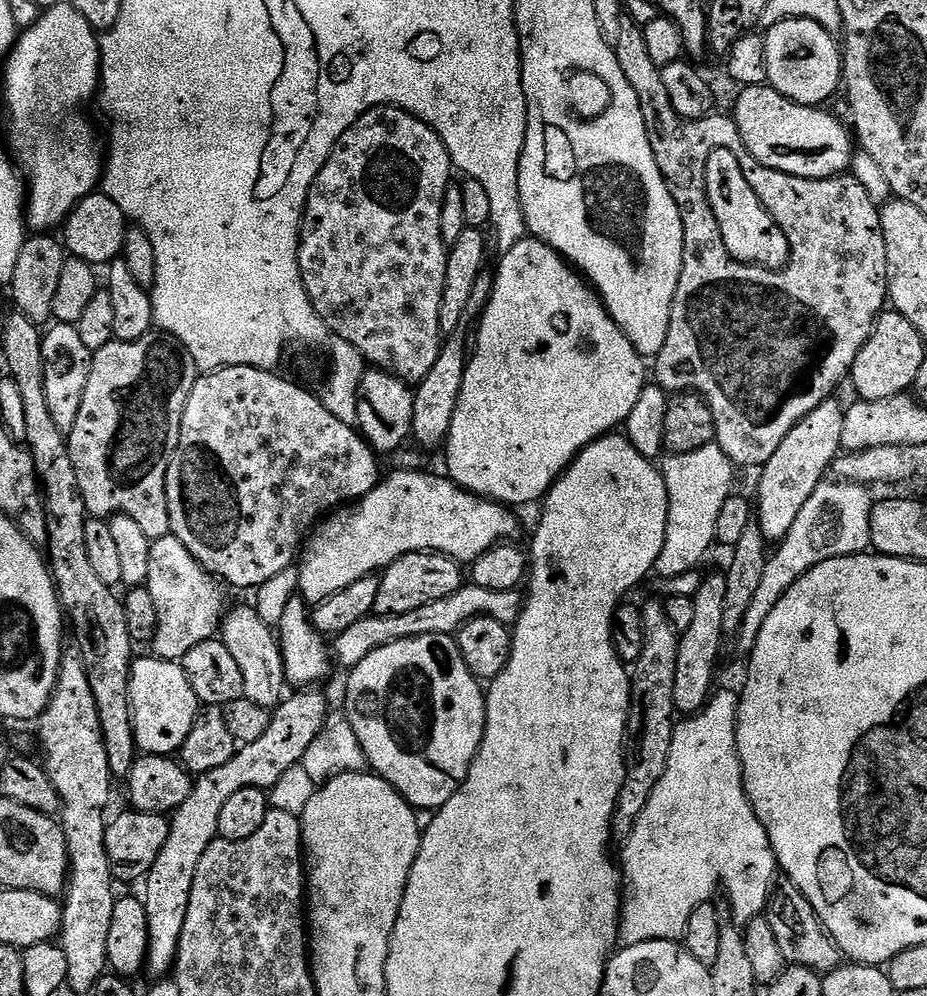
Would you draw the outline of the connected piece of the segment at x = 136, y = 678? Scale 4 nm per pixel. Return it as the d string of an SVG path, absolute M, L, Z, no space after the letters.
M155 654L147 655L132 661L130 698L136 747L149 756L172 756L179 753L182 742L190 738L202 705L179 663L162 660Z

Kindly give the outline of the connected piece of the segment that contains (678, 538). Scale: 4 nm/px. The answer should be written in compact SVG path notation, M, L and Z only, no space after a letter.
M717 443L702 446L700 450L690 450L690 454L669 455L667 459L662 464L668 495L666 542L655 567L661 577L680 576L683 572L693 571L694 566L700 566L704 555L714 548L718 513L734 492L732 459Z

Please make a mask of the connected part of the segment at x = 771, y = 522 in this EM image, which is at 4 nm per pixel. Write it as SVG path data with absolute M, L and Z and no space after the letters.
M836 398L824 400L802 422L786 434L782 446L774 453L774 458L766 462L758 472L760 485L754 495L754 506L758 523L764 537L769 542L779 542L786 538L794 525L802 506L809 501L814 490L829 475L832 463L842 452L842 422L845 405L839 404Z

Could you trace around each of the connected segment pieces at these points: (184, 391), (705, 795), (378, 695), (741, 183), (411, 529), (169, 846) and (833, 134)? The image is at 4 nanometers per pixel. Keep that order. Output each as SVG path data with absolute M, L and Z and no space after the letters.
M153 330L134 342L114 338L102 346L102 350L93 352L90 382L86 382L86 394L82 394L82 410L78 410L72 431L67 433L70 462L74 462L74 474L78 474L78 488L82 490L82 502L89 517L129 516L142 526L151 541L171 533L166 474L172 456L178 450L182 414L190 390L196 385L197 375L198 369L187 346L159 330Z
M735 691L719 692L709 699L702 711L681 719L673 727L666 770L654 786L642 814L623 845L622 876L627 891L628 888L632 891L629 896L627 893L620 914L620 940L623 947L655 940L683 941L690 914L694 914L698 906L713 899L720 880L728 891L727 903L733 917L740 922L761 915L767 909L774 891L772 879L778 876L776 855L744 789L744 775L736 749L740 697Z
M422 634L414 638L402 638L398 642L390 642L378 650L374 650L374 654L366 654L366 658L362 658L362 662L358 662L358 666L351 669L347 676L348 697L345 698L343 707L346 709L350 726L354 726L354 734L366 754L369 769L380 779L386 781L407 804L417 810L423 810L423 808L439 810L446 802L450 802L450 798L454 798L454 794L462 786L470 766L476 761L477 754L480 753L480 743L484 740L488 721L488 701L485 689L482 687L481 681L477 680L476 675L470 670L470 666L466 666L466 662L462 658L459 639L455 635L447 636L446 634Z
M716 148L710 154L706 162L706 193L718 220L726 250L732 257L740 263L754 264L758 268L779 270L787 266L792 251L786 234L768 213L753 187L746 182L741 163L730 150Z
M396 472L393 476L385 475L374 486L374 490L370 490L370 494L355 503L349 502L335 509L327 518L321 519L307 537L298 560L299 595L303 596L305 604L321 604L323 600L338 594L338 590L346 590L350 582L358 582L358 578L371 576L377 570L388 568L395 560L411 552L441 552L452 560L471 562L497 544L513 539L512 535L519 530L520 524L509 505L497 504L495 500L476 496L465 488L459 488L451 478L441 476L431 476L428 472Z
M300 690L295 693L297 696L289 695L272 712L272 721L270 726L266 726L266 734L262 734L258 742L237 747L230 762L195 777L190 798L186 798L186 802L182 802L182 806L171 813L166 843L162 845L158 858L154 858L154 866L148 872L142 893L148 919L146 968L156 978L167 977L173 971L176 954L180 951L180 935L186 922L186 910L190 906L190 890L194 890L194 874L202 854L206 854L208 847L220 835L218 818L222 815L222 806L226 806L230 794L238 794L238 790L270 790L278 778L290 770L290 766L303 761L306 749L314 743L314 738L318 738L330 715L327 698L316 691L320 690Z
M759 84L739 89L734 117L738 130L744 138L750 154L784 174L798 178L825 180L831 176L847 173L852 167L854 136L836 116L824 112L823 107L811 104L799 104L776 92L768 84Z

